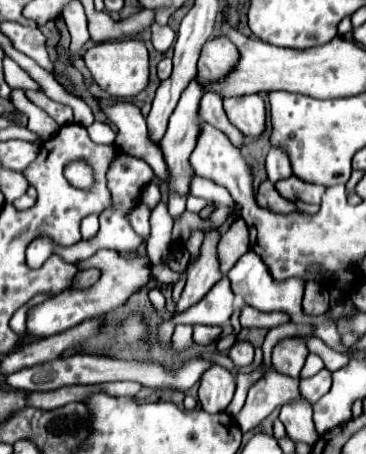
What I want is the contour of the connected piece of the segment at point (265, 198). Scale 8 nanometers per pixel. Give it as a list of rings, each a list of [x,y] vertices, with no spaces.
[[[268,179],[260,183],[260,187],[258,187],[258,191],[256,191],[256,203],[258,203],[260,207],[268,209],[268,211],[284,213],[284,215],[286,215],[286,213],[296,213],[296,211],[300,211],[294,203],[282,199],[282,197],[278,195],[278,191],[274,189],[274,183],[268,181]]]

